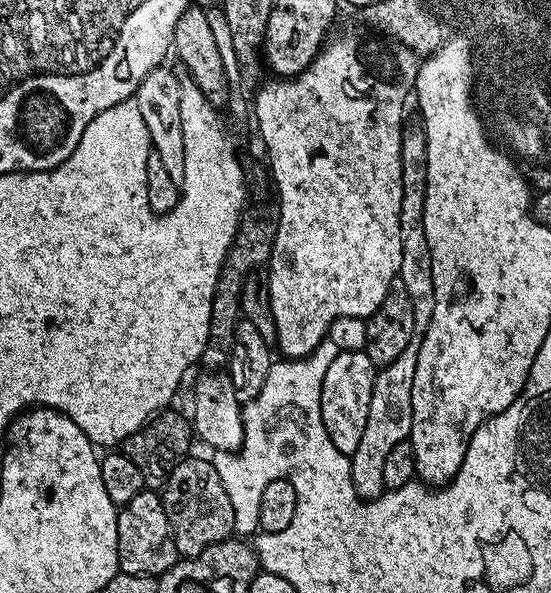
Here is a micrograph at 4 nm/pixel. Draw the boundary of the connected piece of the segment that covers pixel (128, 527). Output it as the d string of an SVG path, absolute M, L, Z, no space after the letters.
M143 489L129 500L129 504L118 507L117 556L119 573L145 576L158 576L170 570L177 561L169 520L165 516L163 499L154 490Z

